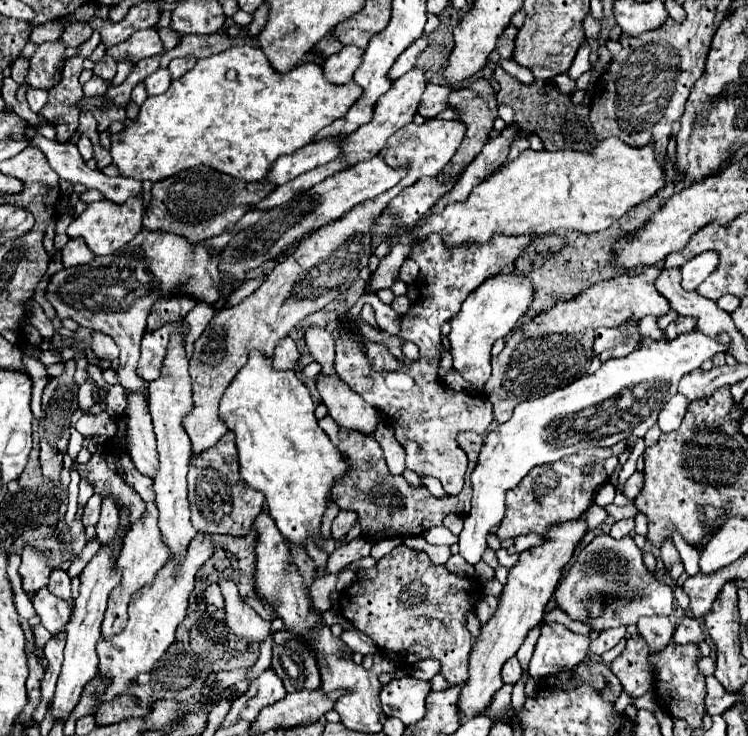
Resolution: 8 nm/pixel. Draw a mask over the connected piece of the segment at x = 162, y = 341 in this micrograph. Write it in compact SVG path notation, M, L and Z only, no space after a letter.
M185 319L173 321L169 325L163 325L155 331L147 331L143 335L143 343L141 343L141 359L137 365L137 375L143 377L145 381L155 381L161 375L161 367L163 367L163 357L167 357L167 349L169 349L169 339L173 333L181 333L183 339L187 339L189 333L189 325L185 323Z

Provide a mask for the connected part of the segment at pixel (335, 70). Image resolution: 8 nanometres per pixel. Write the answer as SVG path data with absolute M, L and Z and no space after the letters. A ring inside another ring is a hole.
M345 45L339 53L325 59L323 69L325 69L327 81L331 81L331 83L351 81L355 69L361 65L361 61L363 61L363 49L359 49L355 45Z

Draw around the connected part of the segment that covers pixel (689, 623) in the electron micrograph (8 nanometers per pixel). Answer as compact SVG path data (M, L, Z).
M685 617L681 621L681 625L675 629L673 641L675 643L701 643L701 641L705 641L705 633L701 629L701 623L693 617Z

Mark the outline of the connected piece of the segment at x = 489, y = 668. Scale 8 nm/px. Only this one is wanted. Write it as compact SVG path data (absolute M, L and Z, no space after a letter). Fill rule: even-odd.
M579 517L579 521L567 521L567 525L555 525L555 529L547 533L545 537L547 541L539 547L523 551L519 563L509 571L507 585L503 587L503 593L499 597L499 607L495 615L481 627L481 633L473 643L471 661L469 661L469 679L461 691L461 703L459 703L463 717L475 717L477 713L481 713L489 705L493 693L501 689L503 685L501 667L509 657L517 653L527 633L541 623L545 607L553 597L555 585L563 573L563 567L571 559L571 553L585 535L585 531L587 525L583 517Z

